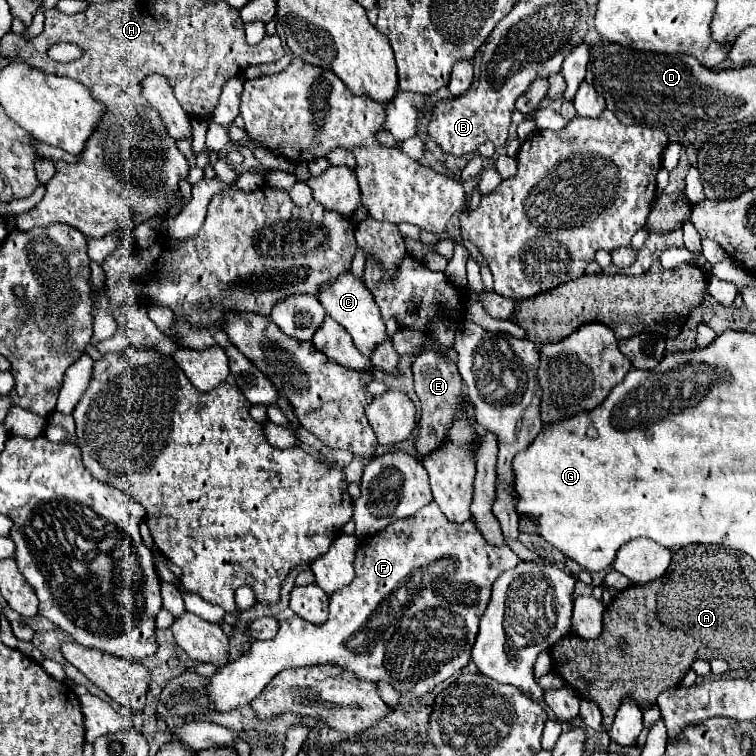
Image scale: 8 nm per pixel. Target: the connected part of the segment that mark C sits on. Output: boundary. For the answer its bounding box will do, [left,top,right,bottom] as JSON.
[318,272,390,358]

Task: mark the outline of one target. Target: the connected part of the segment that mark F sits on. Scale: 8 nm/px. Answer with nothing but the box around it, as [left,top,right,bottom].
[208,502,520,712]

